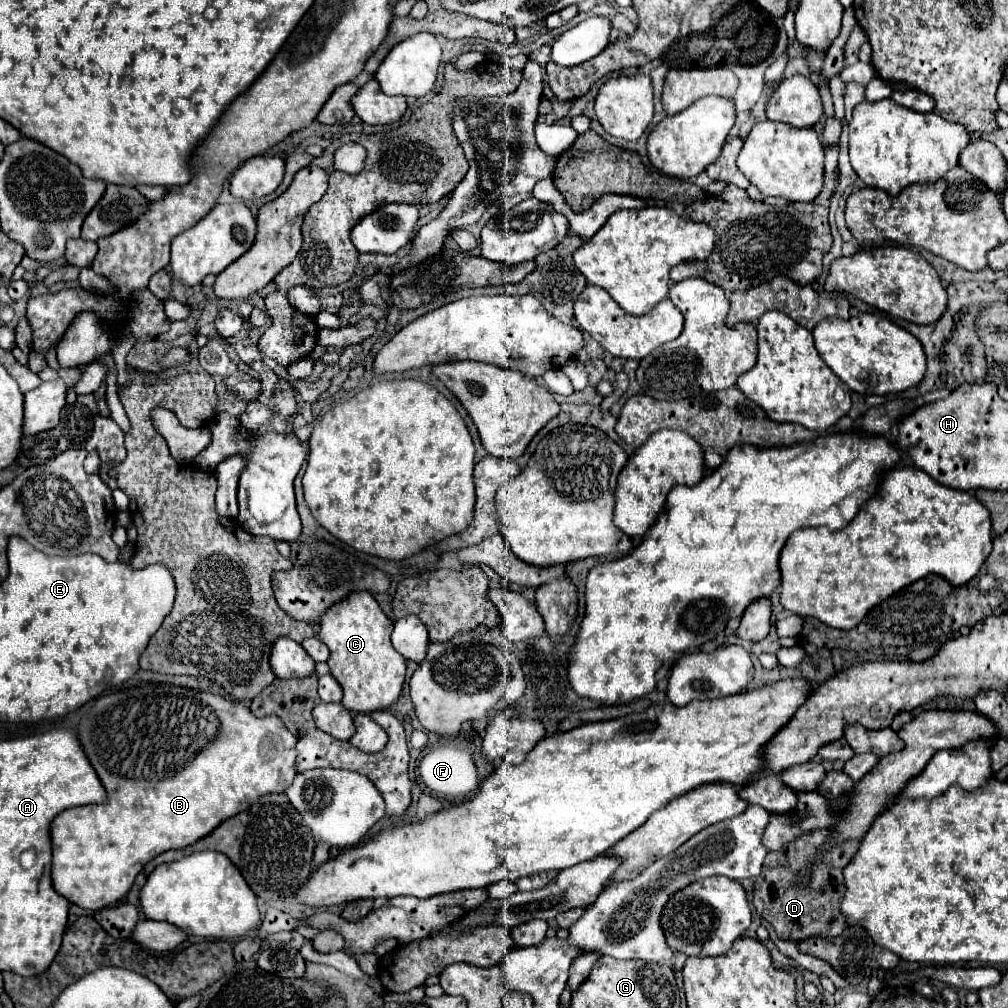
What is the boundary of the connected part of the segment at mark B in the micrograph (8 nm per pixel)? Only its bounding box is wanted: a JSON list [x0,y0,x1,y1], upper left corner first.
[51,682,297,910]

